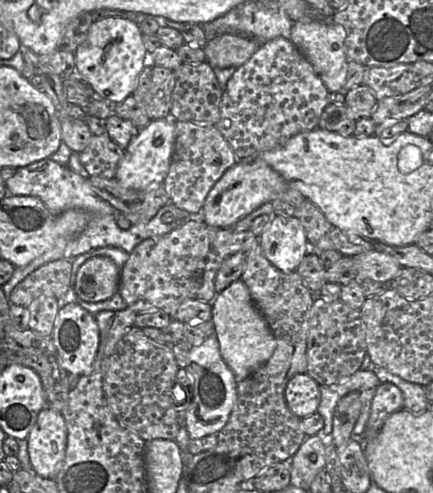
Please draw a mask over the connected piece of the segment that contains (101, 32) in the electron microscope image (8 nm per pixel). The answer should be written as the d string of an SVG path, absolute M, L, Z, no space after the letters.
M110 17L95 21L86 40L75 51L76 71L91 84L94 91L113 105L131 96L143 68L150 64L137 23L123 17Z

